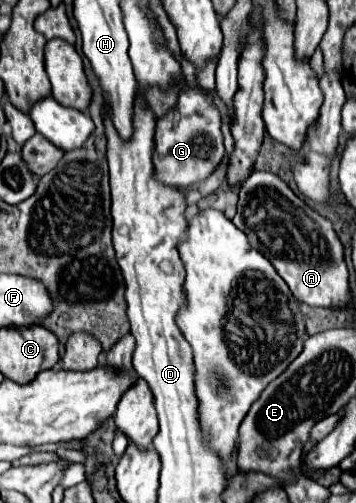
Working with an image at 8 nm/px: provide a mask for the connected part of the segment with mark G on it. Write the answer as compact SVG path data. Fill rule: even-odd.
M193 88L183 90L179 94L177 106L157 120L155 152L153 152L155 180L171 188L185 188L193 182L207 178L217 168L223 154L225 148L221 136L219 110L211 102L211 98L201 94L199 90Z

